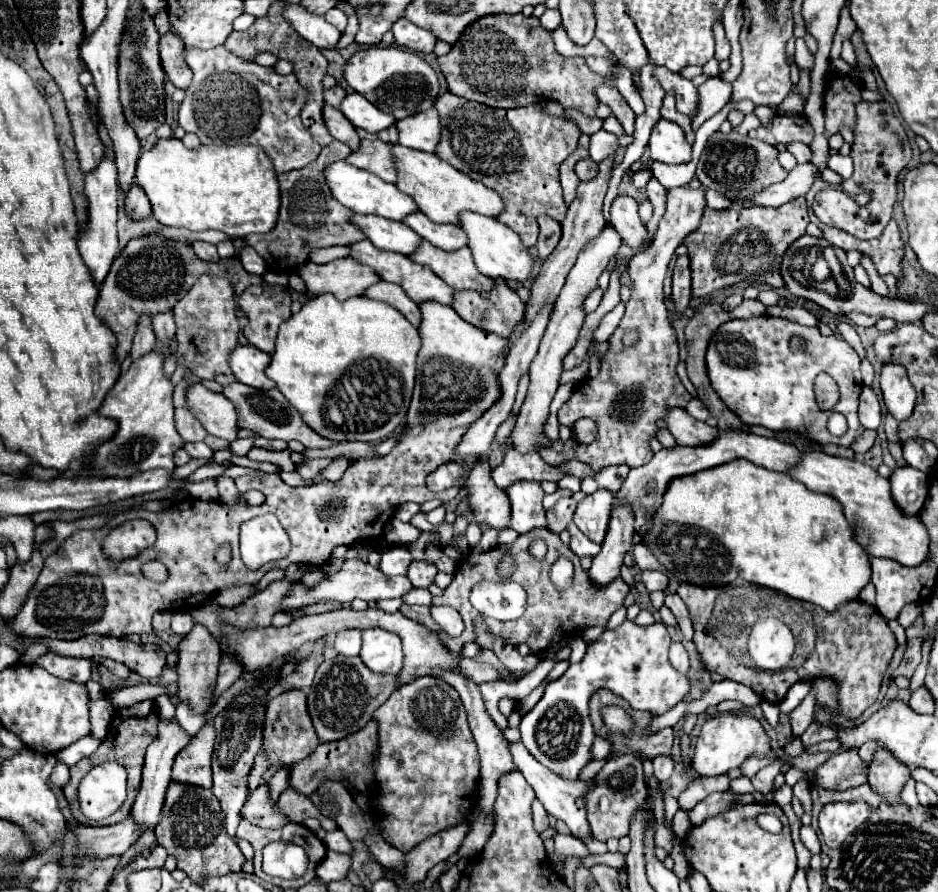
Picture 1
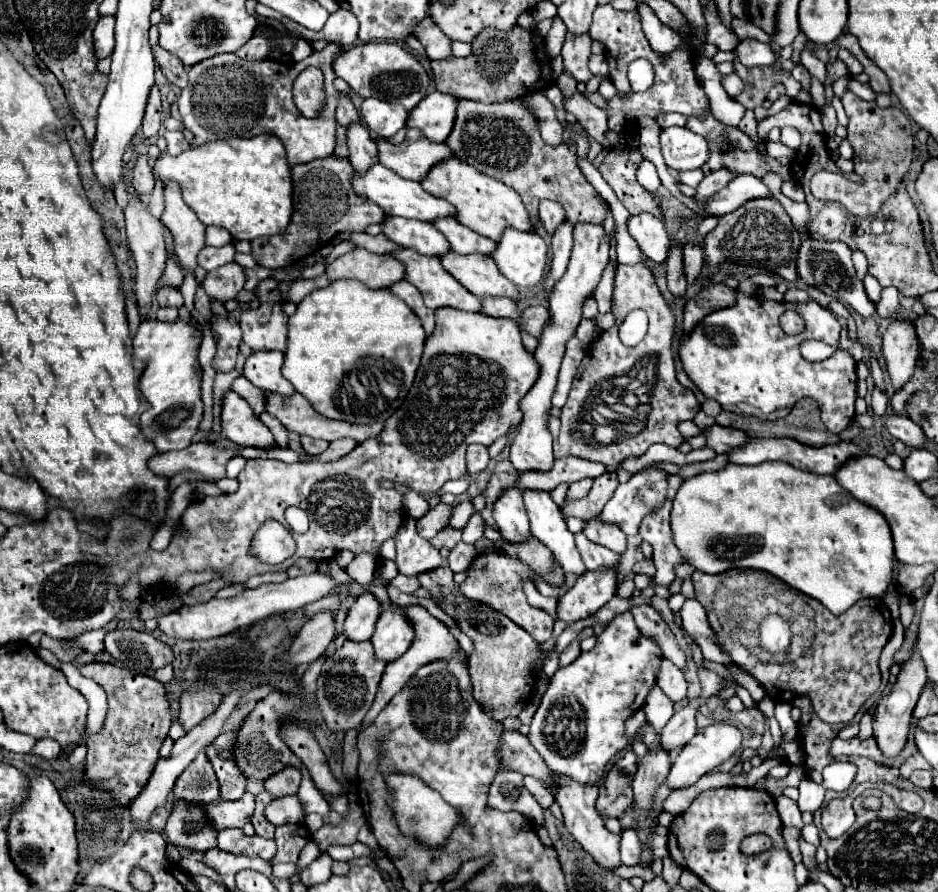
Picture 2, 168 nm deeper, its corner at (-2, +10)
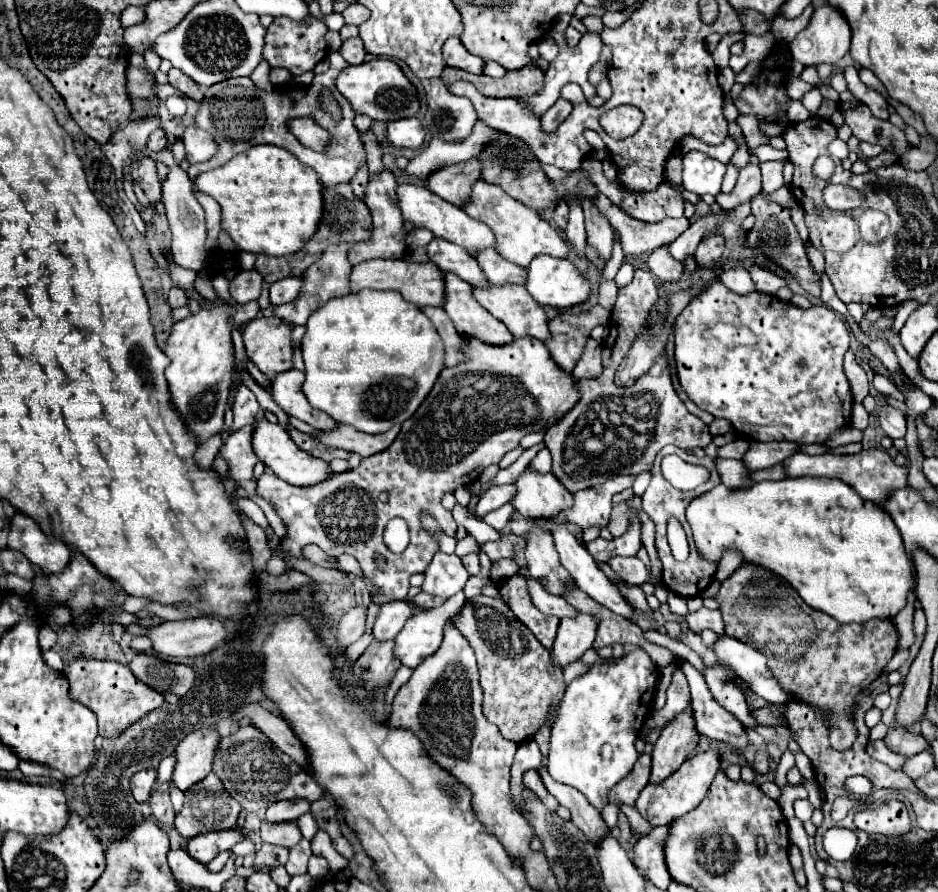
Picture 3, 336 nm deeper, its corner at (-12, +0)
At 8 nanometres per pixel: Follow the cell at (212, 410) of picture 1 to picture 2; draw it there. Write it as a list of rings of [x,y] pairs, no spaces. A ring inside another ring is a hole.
[[[228,392],[224,396],[222,436],[242,448],[248,448],[248,446],[260,448],[260,450],[278,448],[272,432],[252,412],[250,404],[236,392]]]

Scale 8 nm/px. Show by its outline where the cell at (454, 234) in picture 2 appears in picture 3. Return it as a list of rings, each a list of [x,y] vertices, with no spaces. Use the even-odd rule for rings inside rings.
[[[494,248],[480,250],[480,254],[476,254],[476,260],[480,268],[484,268],[484,274],[490,284],[504,284],[504,282],[524,284],[526,282],[526,270],[496,254]]]

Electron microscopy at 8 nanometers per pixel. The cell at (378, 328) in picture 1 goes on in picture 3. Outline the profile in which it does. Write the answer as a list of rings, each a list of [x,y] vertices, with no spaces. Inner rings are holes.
[[[360,290],[360,292],[352,292],[348,296],[342,298],[332,298],[328,300],[324,306],[320,306],[318,310],[312,312],[312,316],[306,322],[306,334],[302,338],[302,354],[304,354],[304,374],[306,380],[302,384],[302,392],[308,398],[308,402],[326,412],[330,418],[334,418],[338,424],[350,424],[360,432],[368,432],[368,434],[382,434],[386,430],[390,430],[394,424],[402,424],[404,420],[408,420],[416,408],[422,404],[422,400],[426,398],[426,394],[432,390],[442,366],[444,366],[444,346],[440,336],[436,334],[436,328],[432,326],[432,322],[428,322],[428,318],[422,314],[422,310],[410,302],[406,302],[396,290],[388,290],[388,292],[378,292],[378,290]]]

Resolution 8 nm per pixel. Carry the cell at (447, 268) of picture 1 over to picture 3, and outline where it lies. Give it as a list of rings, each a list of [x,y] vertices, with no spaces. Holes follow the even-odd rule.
[[[472,286],[472,294],[494,318],[504,322],[514,336],[534,336],[538,340],[550,336],[544,308],[532,300],[524,286]]]

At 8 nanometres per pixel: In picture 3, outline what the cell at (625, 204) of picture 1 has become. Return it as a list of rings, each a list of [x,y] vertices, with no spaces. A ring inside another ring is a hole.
[[[660,246],[656,248],[656,252],[652,252],[646,260],[650,272],[662,280],[662,282],[676,282],[680,280],[682,272],[684,272],[684,264],[676,262],[676,258],[672,258],[668,254],[668,246]]]

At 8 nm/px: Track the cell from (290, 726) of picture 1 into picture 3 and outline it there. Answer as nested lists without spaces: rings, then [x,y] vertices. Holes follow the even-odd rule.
[[[244,720],[234,734],[222,738],[212,768],[224,782],[224,788],[230,792],[230,796],[236,798],[246,812],[256,812],[266,808],[270,802],[290,798],[306,798],[314,802],[326,794],[326,790],[314,782],[308,772],[304,774],[304,768],[280,752],[280,748],[272,744],[268,736],[260,734],[260,730],[256,730],[256,726],[252,726],[248,720]]]

